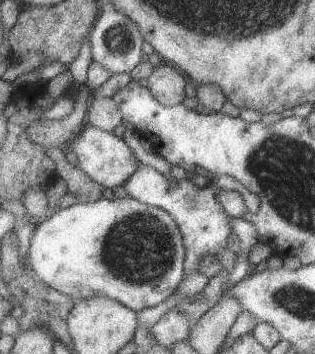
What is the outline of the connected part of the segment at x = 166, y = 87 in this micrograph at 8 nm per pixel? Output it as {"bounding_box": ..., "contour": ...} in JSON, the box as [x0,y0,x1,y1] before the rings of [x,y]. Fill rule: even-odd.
{"bounding_box":[147,61,186,107],"contour":[[[168,61],[154,70],[147,86],[156,99],[166,107],[181,104],[184,101],[186,77]]]}

